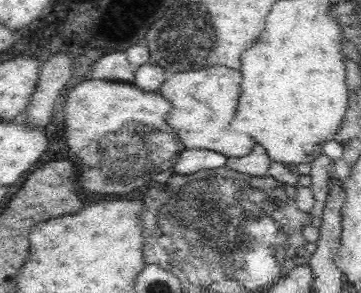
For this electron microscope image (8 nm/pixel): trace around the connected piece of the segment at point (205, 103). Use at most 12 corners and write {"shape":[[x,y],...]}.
{"shape":[[242,72],[177,73],[158,93],[186,148],[246,156],[238,136]]}

